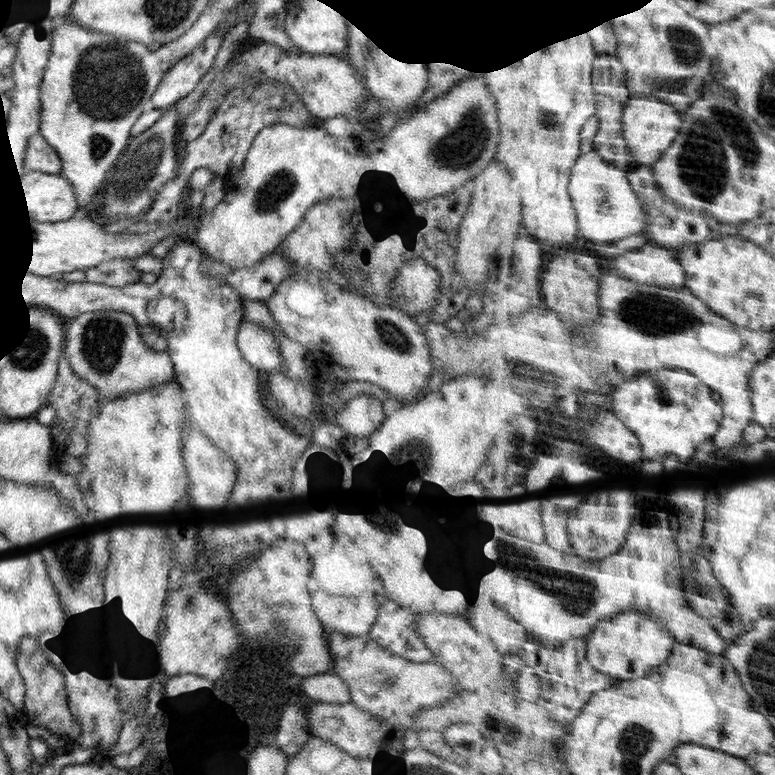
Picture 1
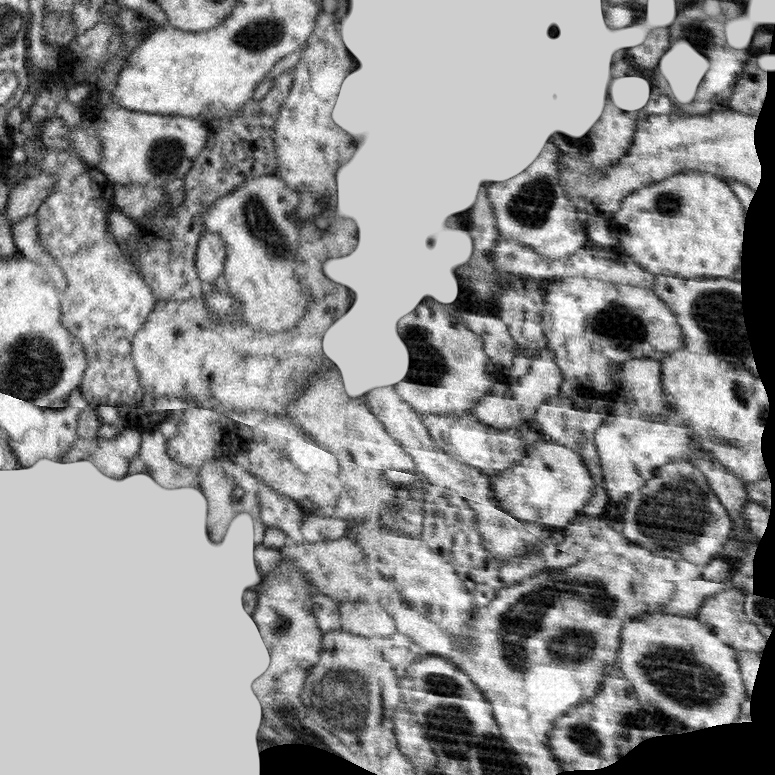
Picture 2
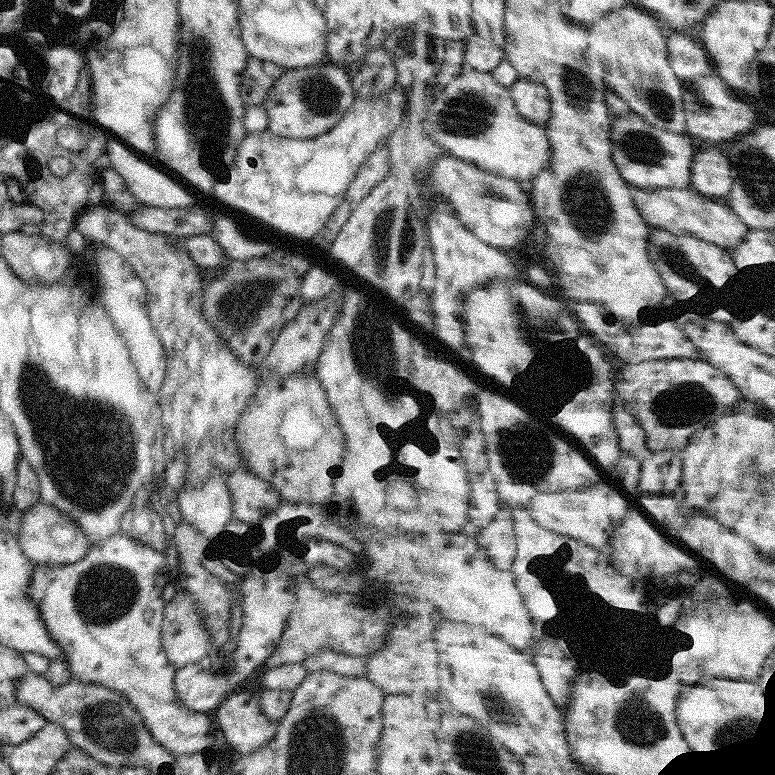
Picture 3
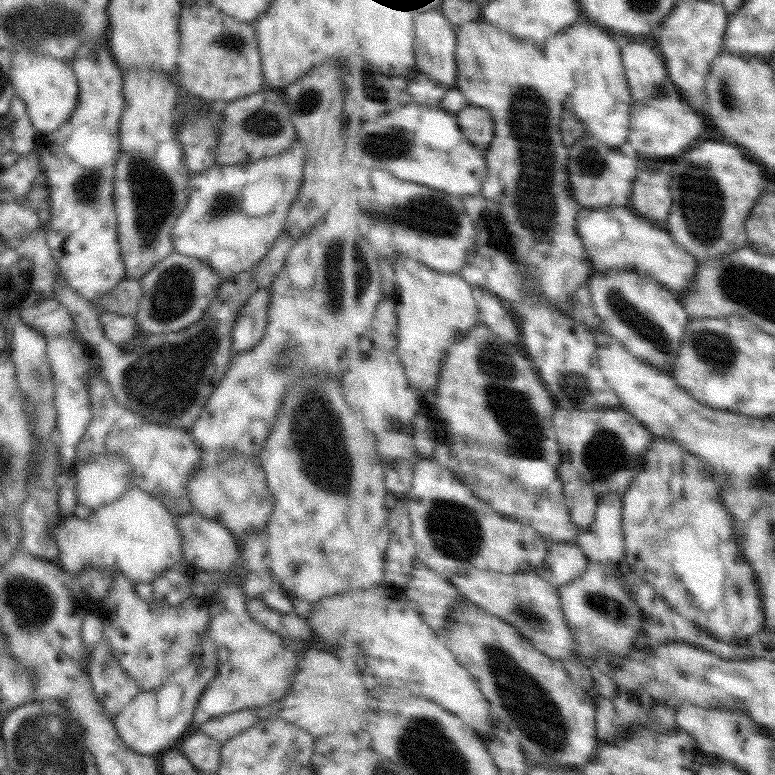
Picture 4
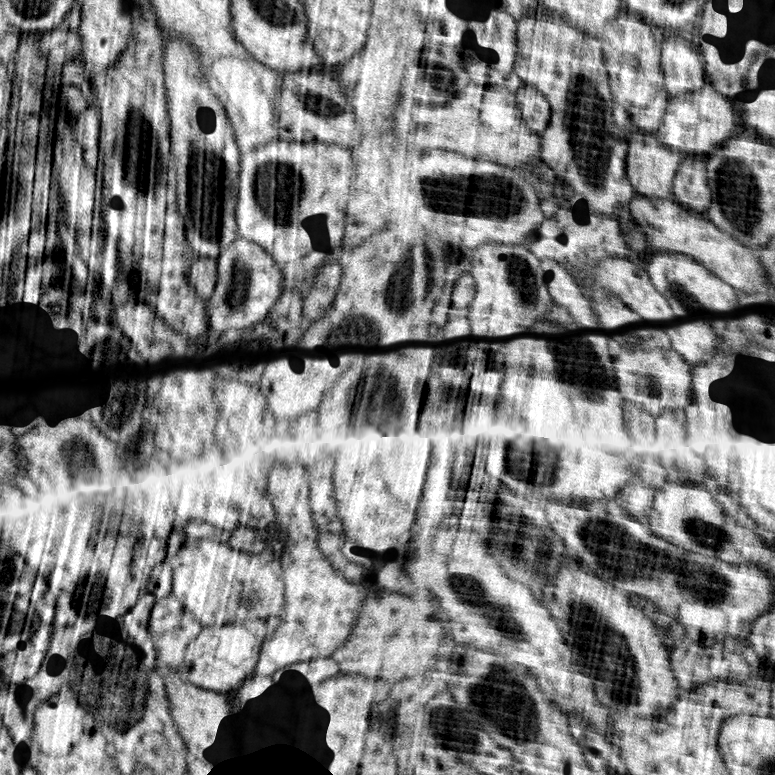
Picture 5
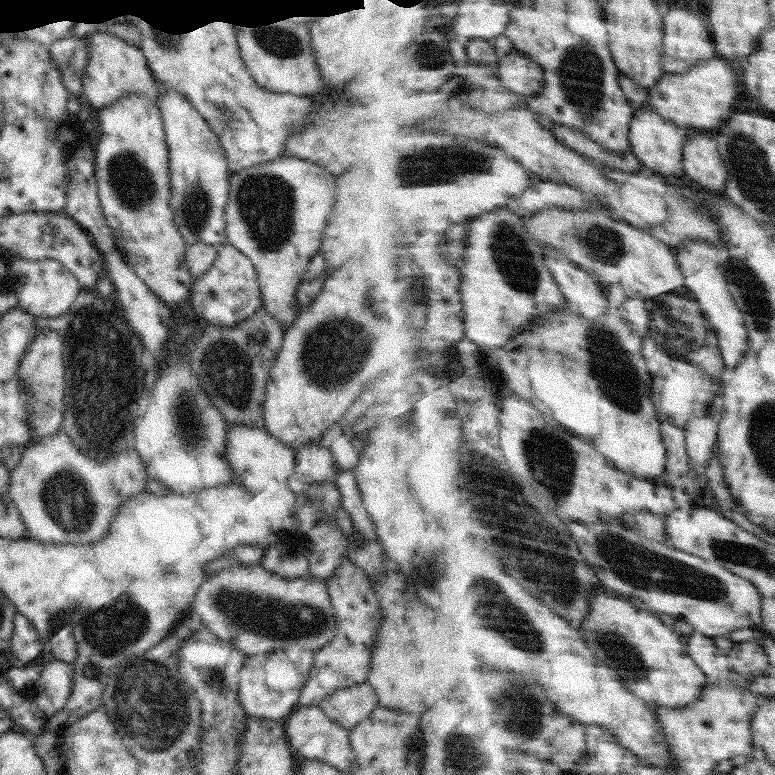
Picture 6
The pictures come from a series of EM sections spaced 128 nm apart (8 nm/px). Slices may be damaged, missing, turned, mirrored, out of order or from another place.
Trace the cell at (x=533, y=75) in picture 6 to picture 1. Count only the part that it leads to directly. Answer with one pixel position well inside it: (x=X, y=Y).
(x=651, y=128)

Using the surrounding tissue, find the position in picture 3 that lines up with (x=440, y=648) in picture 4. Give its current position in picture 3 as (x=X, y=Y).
(x=517, y=594)

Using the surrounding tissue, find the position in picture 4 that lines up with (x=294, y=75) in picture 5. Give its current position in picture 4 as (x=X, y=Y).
(x=257, y=103)

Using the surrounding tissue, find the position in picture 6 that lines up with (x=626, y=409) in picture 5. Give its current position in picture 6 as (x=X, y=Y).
(x=655, y=419)

